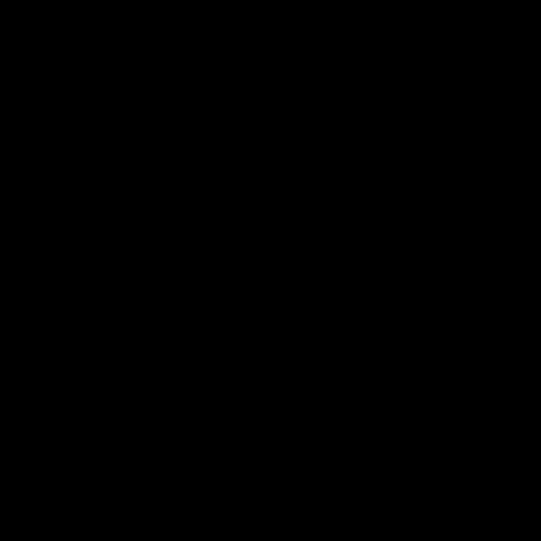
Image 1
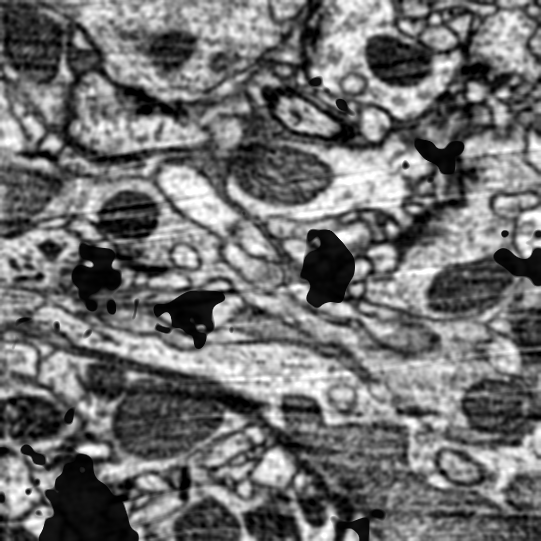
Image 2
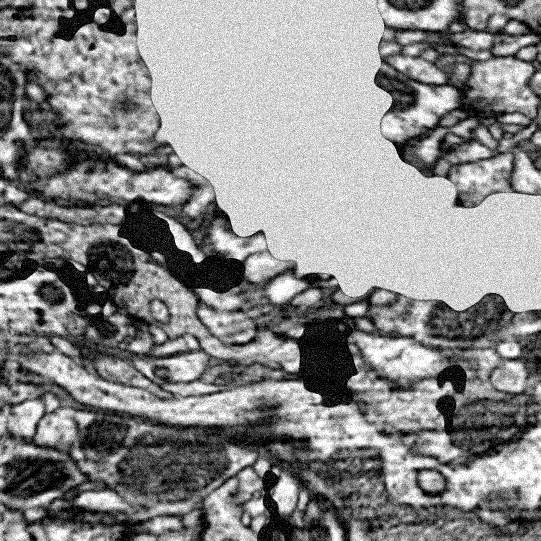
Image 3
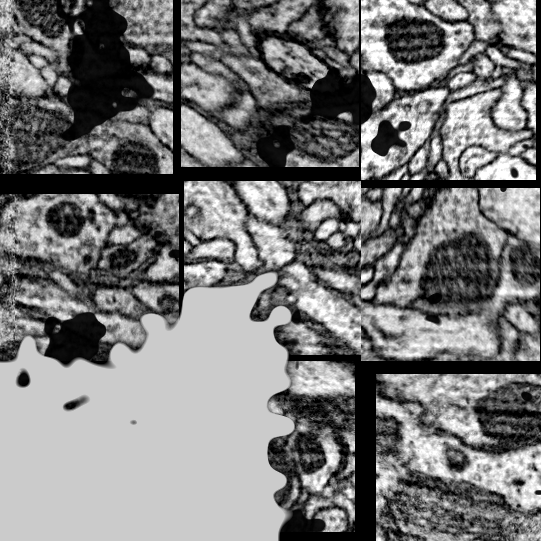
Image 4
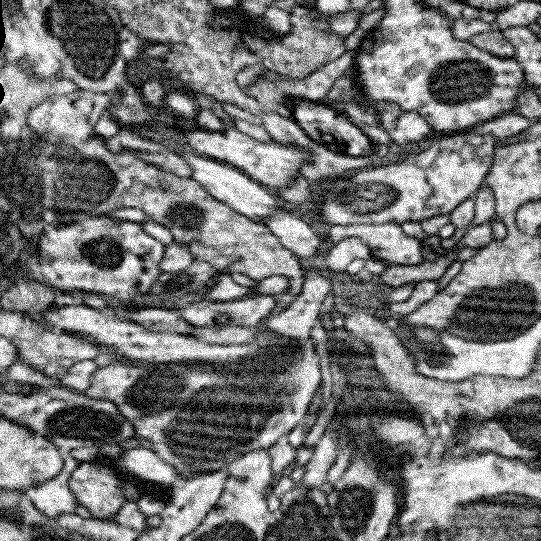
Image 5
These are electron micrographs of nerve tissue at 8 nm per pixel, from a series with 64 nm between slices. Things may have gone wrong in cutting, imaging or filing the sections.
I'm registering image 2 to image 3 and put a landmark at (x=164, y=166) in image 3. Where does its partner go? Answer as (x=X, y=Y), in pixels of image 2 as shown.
(x=200, y=113)

